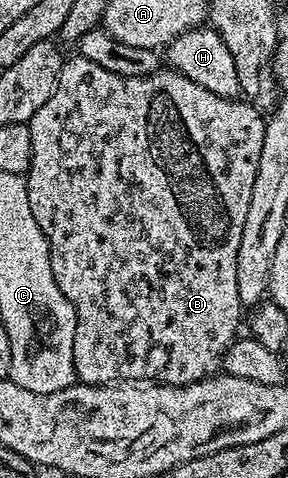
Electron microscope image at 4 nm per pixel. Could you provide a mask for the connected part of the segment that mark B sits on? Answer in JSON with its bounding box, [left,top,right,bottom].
[26,54,265,384]

